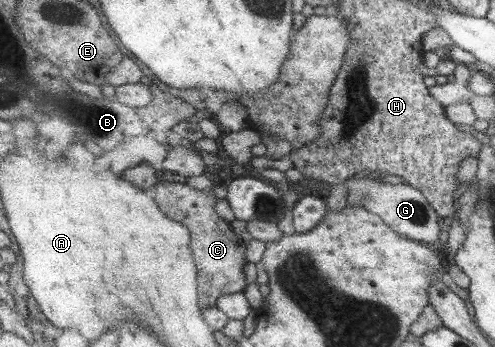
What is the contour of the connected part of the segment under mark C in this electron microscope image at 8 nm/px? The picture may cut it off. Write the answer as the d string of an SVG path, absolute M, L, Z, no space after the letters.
M160 174L160 181L158 181L154 188L152 188L151 193L153 193L153 197L158 200L158 206L162 206L162 210L166 212L166 215L169 215L170 218L174 219L176 222L181 222L184 226L188 226L191 232L191 246L194 250L195 259L198 263L198 272L199 272L199 301L201 302L201 308L202 310L211 309L217 306L218 299L221 296L224 296L226 294L234 294L237 292L244 291L244 288L246 288L246 276L244 276L244 264L246 264L246 244L234 234L234 230L232 230L232 226L230 226L230 222L228 222L226 219L222 218L221 215L218 214L217 211L217 202L219 201L218 198L216 198L216 192L214 192L213 187L203 189L203 190L197 190L196 188L192 188L189 185L186 185L186 183L178 183L178 182L163 182L161 181L161 174Z

